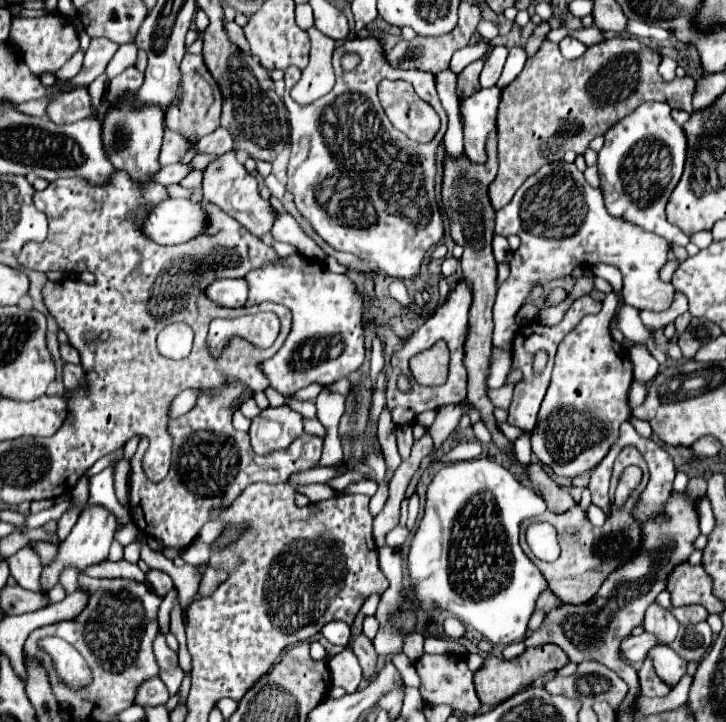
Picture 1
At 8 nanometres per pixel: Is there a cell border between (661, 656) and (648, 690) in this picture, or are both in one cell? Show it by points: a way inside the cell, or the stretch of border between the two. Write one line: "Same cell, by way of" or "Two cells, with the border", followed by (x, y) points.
Two cells, with the border (647, 658), (652, 660), (658, 677), (663, 682), (671, 685), (671, 688)

